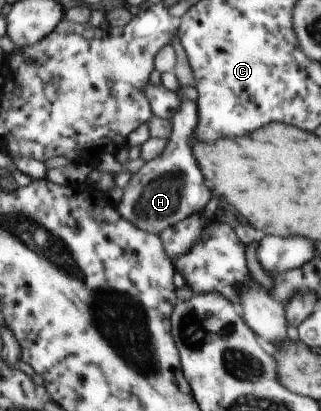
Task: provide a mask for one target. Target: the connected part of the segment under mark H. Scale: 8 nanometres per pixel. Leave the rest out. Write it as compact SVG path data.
M182 95L177 96L179 107L170 119L172 134L165 142L166 148L158 157L146 161L136 174L130 176L121 199L118 203L112 203L121 218L140 230L155 235L191 214L200 213L210 198L202 174L190 154L191 135L197 123L197 104Z

